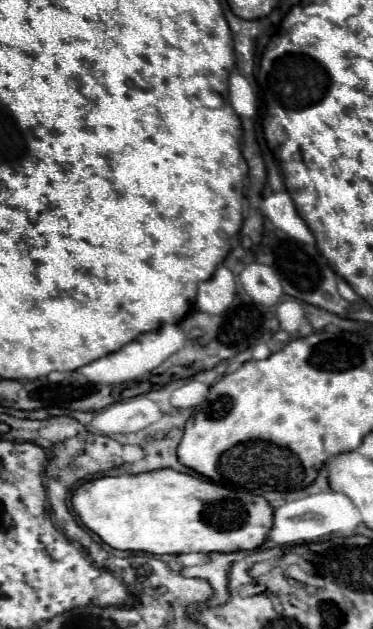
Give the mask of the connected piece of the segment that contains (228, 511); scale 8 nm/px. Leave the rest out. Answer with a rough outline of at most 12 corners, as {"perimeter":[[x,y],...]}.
{"perimeter":[[172,468],[88,480],[108,546],[258,550],[274,508]]}

